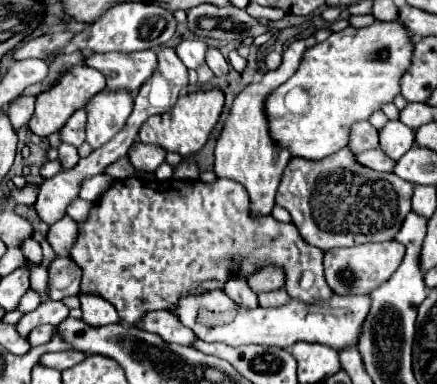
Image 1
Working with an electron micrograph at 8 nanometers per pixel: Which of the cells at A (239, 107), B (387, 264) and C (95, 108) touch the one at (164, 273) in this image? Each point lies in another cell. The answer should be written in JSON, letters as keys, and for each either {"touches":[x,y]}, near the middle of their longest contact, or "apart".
{"A":{"touches":[247,195]},"B":{"touches":[324,275]},"C":"apart"}

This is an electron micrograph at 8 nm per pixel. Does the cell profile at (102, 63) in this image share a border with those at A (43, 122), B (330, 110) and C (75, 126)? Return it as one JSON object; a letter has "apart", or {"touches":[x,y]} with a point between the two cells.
{"A":{"touches":[97,71]},"B":"apart","C":"apart"}

